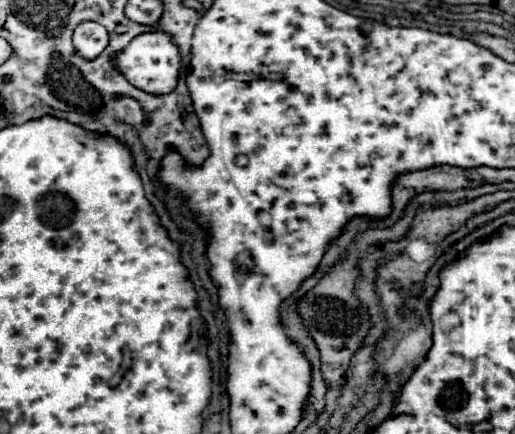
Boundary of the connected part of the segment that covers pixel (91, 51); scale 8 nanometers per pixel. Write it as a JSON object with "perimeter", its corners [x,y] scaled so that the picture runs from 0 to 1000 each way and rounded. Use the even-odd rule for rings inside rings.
{"perimeter":[[[161,51],[146,67],[140,94],[153,129],[181,138],[208,108],[212,81],[190,53]]]}

